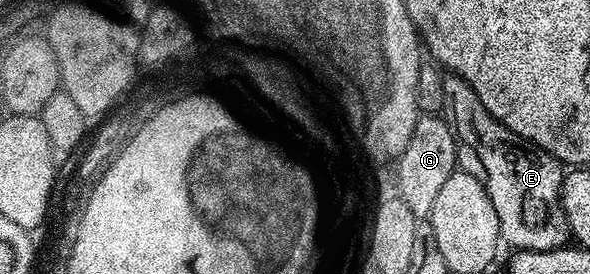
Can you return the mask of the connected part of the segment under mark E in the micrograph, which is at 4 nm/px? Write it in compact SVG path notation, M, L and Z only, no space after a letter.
M458 75L444 76L446 112L455 130L457 165L473 175L485 187L497 211L499 236L512 245L512 250L553 251L562 249L572 240L571 228L559 202L559 185L563 182L565 166L562 161L537 147L526 137L509 131L495 120L481 103L477 91Z

